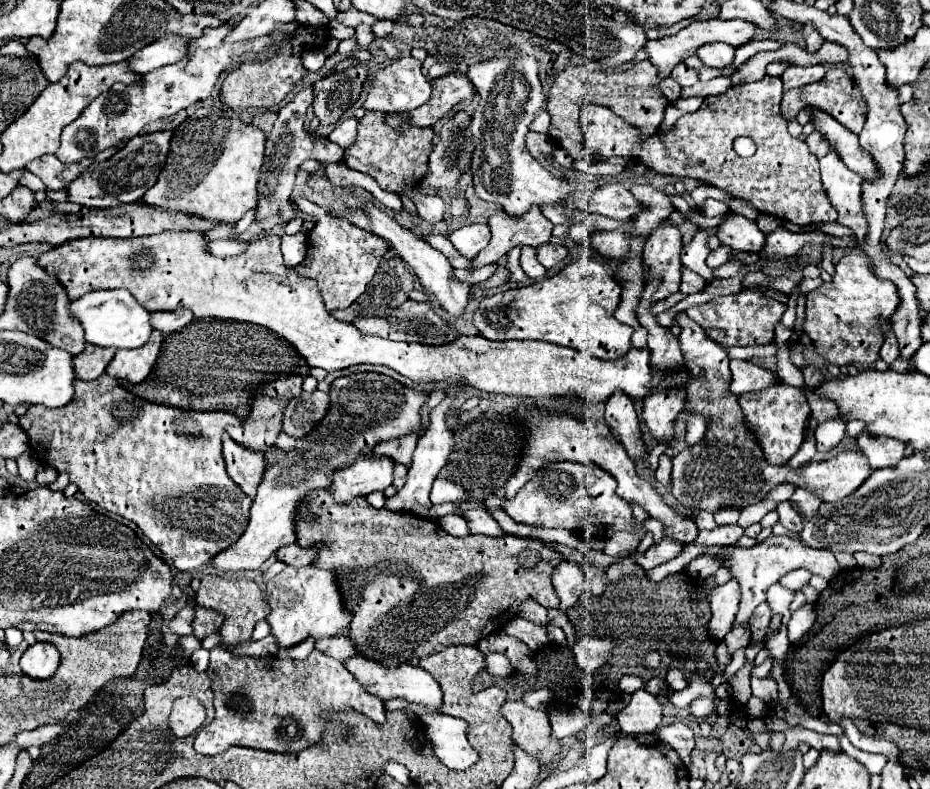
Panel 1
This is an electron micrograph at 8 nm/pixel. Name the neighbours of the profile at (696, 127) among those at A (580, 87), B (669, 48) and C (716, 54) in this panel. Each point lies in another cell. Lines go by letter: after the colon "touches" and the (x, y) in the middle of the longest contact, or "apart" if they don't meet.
A: touches (615, 115)
B: apart
C: apart

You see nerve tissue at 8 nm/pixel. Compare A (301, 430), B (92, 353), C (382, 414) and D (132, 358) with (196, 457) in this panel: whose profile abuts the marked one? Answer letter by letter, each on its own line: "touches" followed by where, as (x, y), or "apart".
A: apart
B: touches (89, 380)
C: touches (239, 536)
D: touches (112, 377)

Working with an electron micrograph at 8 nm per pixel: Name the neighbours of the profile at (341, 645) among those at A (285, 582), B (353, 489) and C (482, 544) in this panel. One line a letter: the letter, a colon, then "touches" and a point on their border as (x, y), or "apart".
A: touches (330, 637)
B: apart
C: touches (351, 643)

